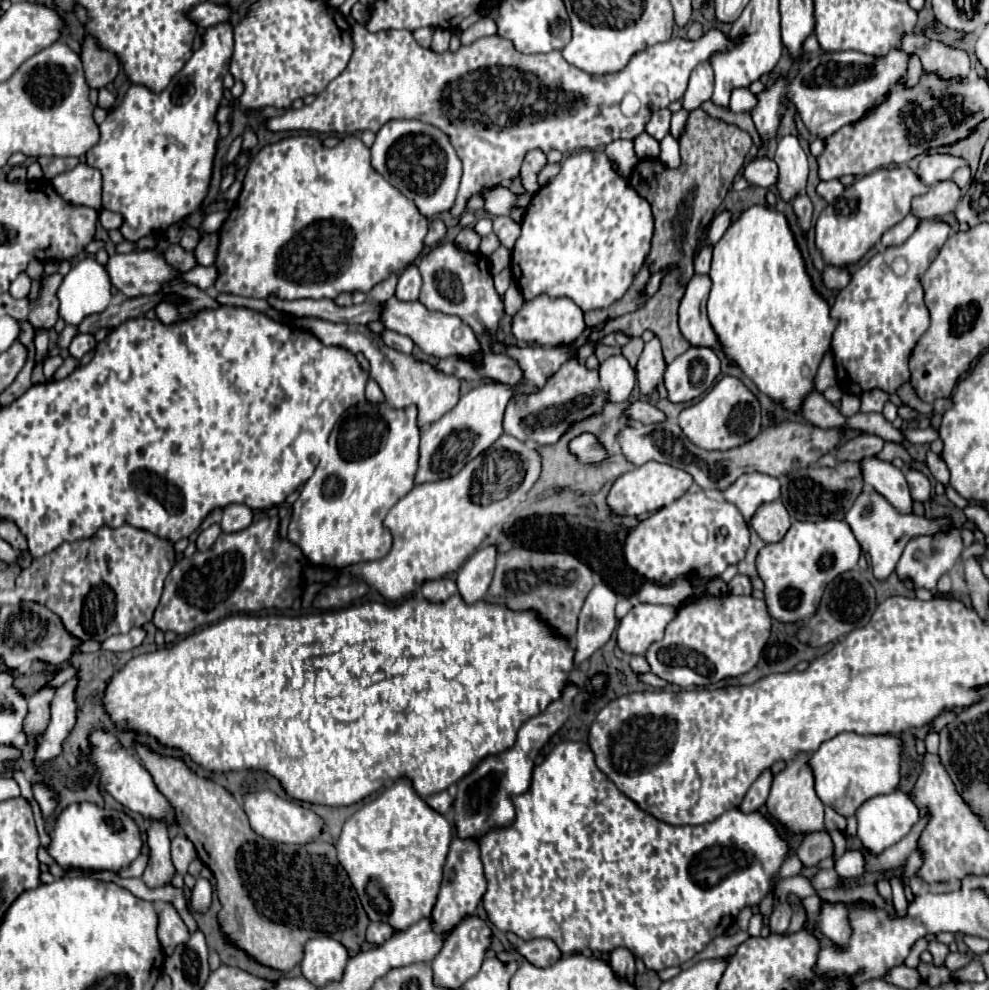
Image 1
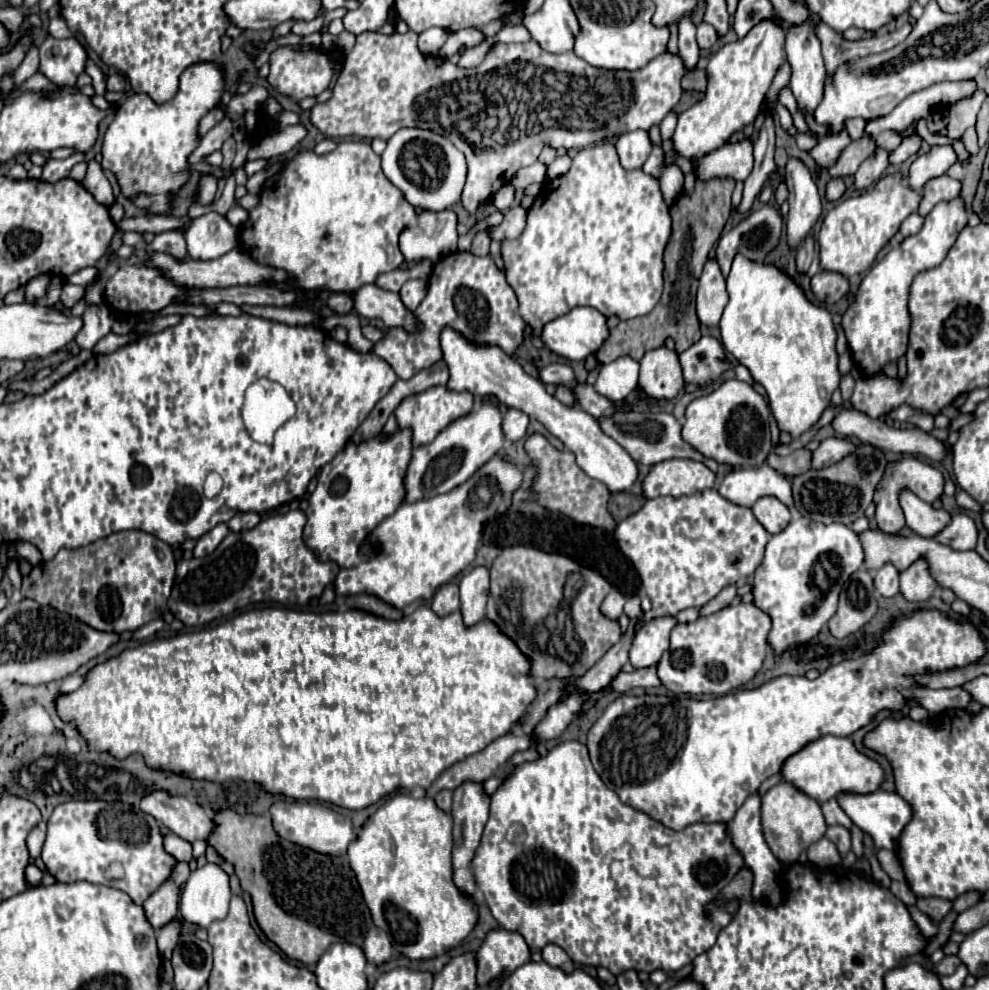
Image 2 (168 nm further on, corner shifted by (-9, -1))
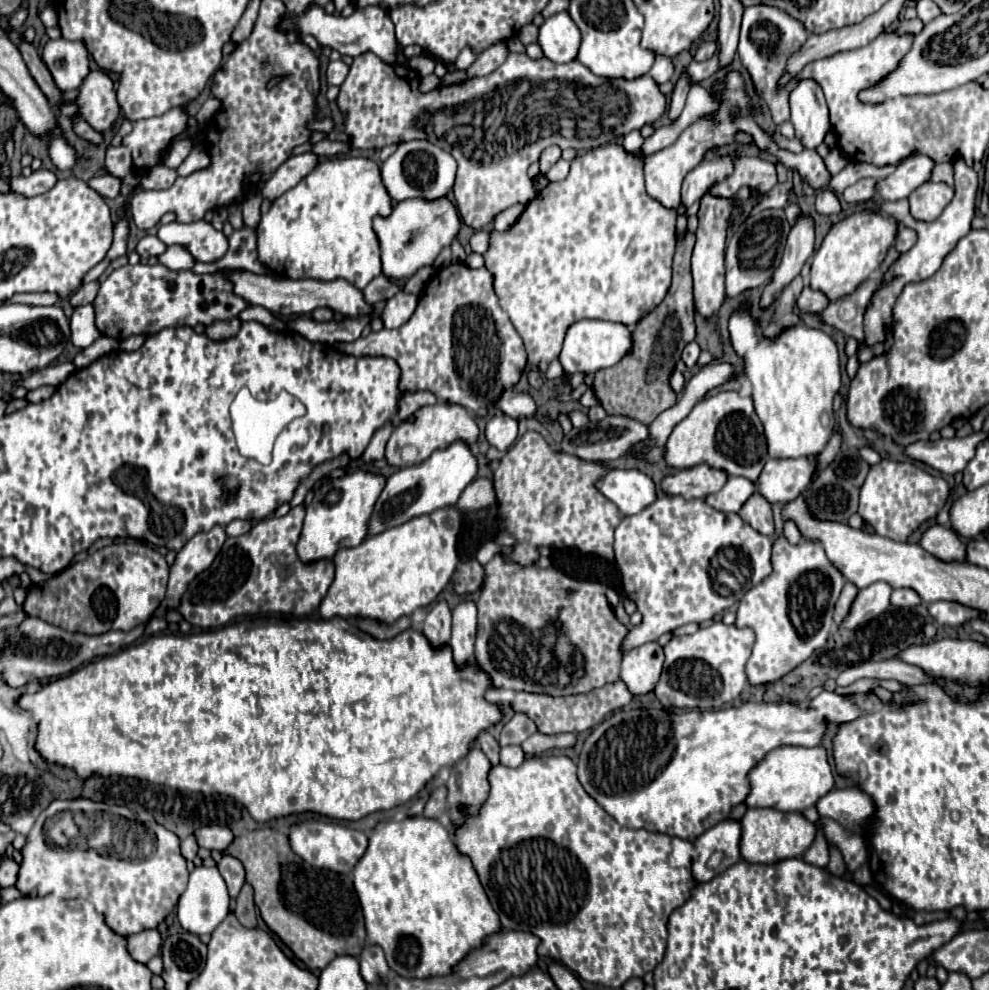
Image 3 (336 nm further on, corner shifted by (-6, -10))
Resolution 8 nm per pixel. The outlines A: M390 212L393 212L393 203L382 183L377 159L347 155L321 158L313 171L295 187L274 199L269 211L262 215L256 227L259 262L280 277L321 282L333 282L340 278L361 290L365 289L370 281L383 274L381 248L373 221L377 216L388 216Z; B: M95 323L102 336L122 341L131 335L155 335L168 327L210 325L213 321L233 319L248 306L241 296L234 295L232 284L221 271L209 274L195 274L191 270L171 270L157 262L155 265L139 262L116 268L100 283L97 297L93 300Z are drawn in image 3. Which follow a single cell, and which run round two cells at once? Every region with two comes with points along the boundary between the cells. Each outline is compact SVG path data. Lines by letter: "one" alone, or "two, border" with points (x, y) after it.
A: one
B: one

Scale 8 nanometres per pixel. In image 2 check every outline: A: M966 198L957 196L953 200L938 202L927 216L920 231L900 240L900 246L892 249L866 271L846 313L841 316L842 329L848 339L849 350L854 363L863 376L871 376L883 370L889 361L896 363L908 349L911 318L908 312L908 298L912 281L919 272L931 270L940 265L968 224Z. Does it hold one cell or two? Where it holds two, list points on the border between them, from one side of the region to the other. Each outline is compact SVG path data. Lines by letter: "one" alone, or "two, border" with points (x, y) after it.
A: one

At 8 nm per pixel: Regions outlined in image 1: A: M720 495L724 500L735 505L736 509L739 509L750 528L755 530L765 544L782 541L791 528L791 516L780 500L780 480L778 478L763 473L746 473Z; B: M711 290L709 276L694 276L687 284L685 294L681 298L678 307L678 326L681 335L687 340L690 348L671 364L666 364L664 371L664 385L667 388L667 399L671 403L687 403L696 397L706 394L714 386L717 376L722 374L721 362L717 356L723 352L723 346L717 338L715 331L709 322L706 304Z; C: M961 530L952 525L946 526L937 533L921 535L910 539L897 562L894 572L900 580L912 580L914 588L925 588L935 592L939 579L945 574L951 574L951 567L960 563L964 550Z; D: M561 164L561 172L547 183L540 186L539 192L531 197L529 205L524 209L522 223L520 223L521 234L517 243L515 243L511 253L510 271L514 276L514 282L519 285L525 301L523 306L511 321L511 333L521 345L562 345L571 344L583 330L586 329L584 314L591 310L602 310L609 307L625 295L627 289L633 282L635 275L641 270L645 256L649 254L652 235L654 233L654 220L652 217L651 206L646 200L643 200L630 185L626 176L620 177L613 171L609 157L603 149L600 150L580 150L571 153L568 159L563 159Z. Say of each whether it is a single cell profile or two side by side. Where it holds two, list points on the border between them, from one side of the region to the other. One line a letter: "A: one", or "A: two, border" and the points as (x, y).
A: two, border (779, 500), (775, 499), (763, 504), (750, 518), (749, 523)
B: two, border (690, 347), (706, 347), (716, 352)
C: one
D: two, border (525, 300), (540, 293), (550, 296), (566, 296), (584, 313)

